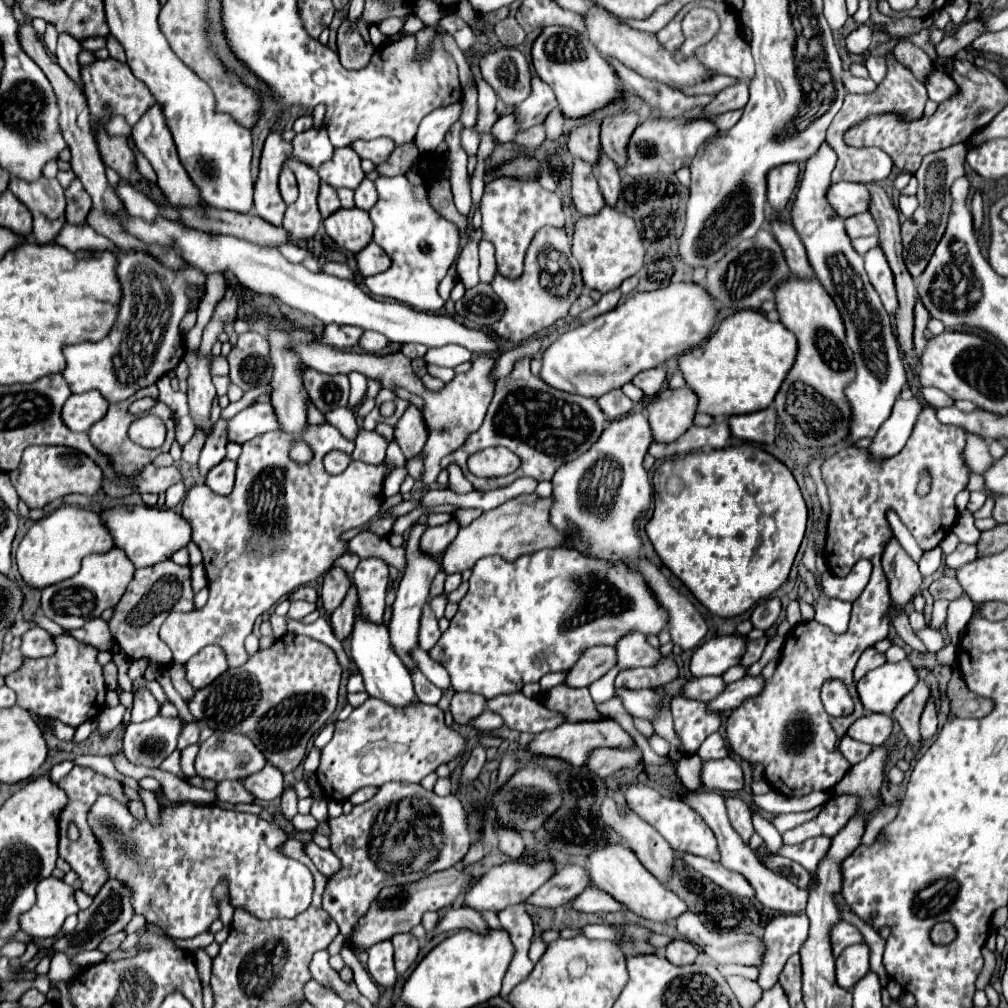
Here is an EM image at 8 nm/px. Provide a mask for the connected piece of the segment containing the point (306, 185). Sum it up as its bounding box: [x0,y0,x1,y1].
[283,162,323,242]

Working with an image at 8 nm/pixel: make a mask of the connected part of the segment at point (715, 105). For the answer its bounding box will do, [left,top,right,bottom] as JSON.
[703,82,749,116]

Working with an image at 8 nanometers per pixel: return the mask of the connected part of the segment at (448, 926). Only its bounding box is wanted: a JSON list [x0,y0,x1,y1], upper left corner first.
[433,906,487,938]

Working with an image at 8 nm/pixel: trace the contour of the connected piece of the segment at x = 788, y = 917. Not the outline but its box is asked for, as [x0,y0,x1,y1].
[757,914,809,990]

